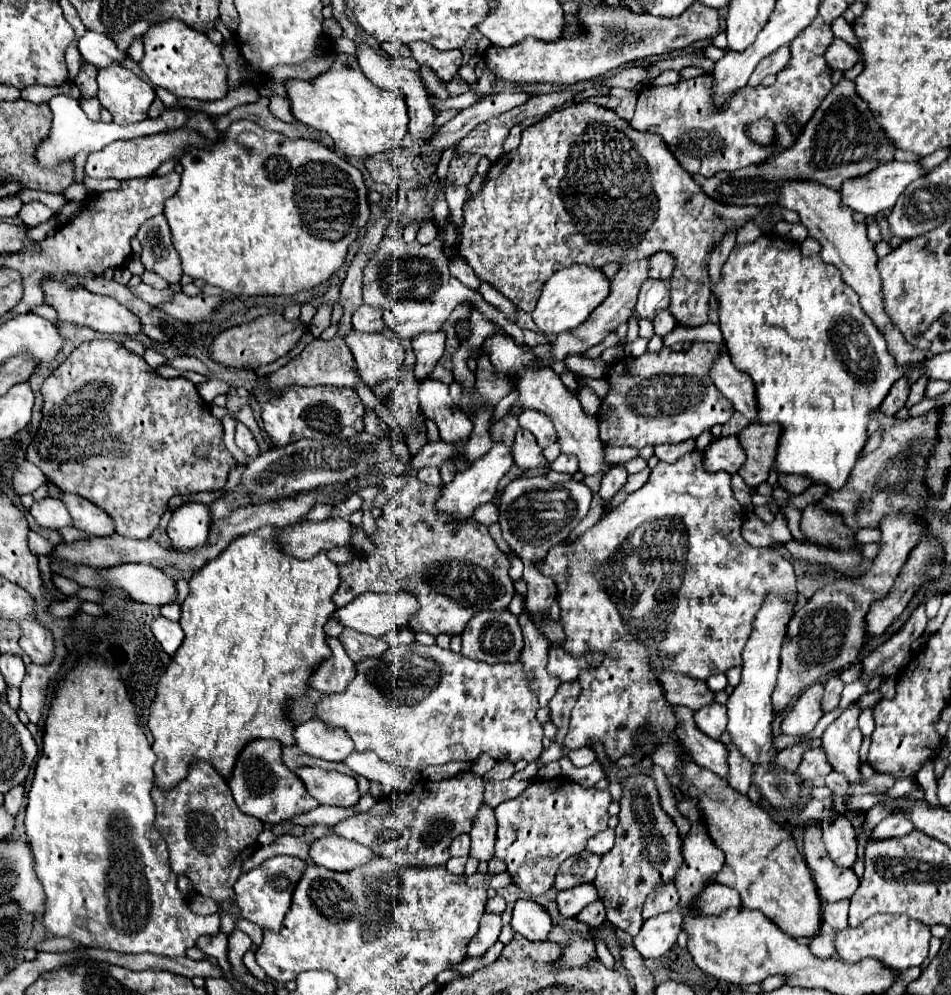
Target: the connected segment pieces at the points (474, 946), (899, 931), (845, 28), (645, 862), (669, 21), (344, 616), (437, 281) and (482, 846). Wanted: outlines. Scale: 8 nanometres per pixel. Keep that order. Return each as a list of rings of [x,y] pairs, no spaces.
[[[484,914],[482,922],[480,922],[480,930],[470,940],[468,956],[482,956],[498,940],[500,930],[502,930],[500,916],[498,914]]]
[[[876,914],[862,922],[858,928],[846,928],[838,932],[836,950],[844,962],[860,962],[864,958],[878,958],[886,966],[902,972],[910,966],[920,966],[928,956],[928,942],[932,934],[922,922],[908,918],[906,914]]]
[[[836,18],[836,22],[832,22],[832,30],[834,30],[834,36],[848,42],[850,46],[854,46],[858,52],[860,52],[860,44],[858,44],[858,38],[852,30],[852,26],[844,20],[844,18]]]
[[[634,776],[628,778],[622,786],[622,800],[620,800],[620,822],[616,826],[616,844],[614,848],[602,856],[602,864],[598,868],[598,876],[594,880],[594,886],[598,890],[600,900],[606,908],[606,920],[612,926],[622,928],[626,934],[636,936],[642,926],[642,906],[652,892],[652,886],[658,886],[660,882],[674,882],[678,868],[684,864],[684,858],[680,854],[680,838],[676,824],[672,818],[662,810],[658,790],[648,776]]]
[[[694,2],[680,18],[656,18],[650,14],[634,14],[626,6],[598,6],[592,8],[584,4],[578,12],[578,20],[584,26],[584,34],[572,40],[560,38],[556,42],[540,42],[536,38],[526,38],[524,42],[498,48],[492,46],[486,50],[484,60],[488,68],[500,76],[502,80],[514,84],[538,84],[538,82],[552,82],[562,88],[568,88],[576,82],[592,80],[602,76],[608,70],[616,70],[622,64],[666,54],[674,50],[688,48],[700,40],[710,40],[720,30],[720,16],[718,10]]]
[[[366,592],[366,594],[360,594],[358,598],[354,598],[350,604],[338,608],[332,614],[332,618],[336,618],[348,630],[356,630],[356,632],[378,638],[378,636],[386,636],[388,632],[392,632],[398,626],[408,624],[408,618],[412,614],[416,614],[416,610],[418,610],[418,600],[408,592],[398,592],[398,594]]]
[[[384,238],[380,242],[380,248],[370,256],[368,264],[364,266],[362,300],[364,304],[382,310],[382,320],[400,340],[412,340],[422,332],[438,332],[450,312],[458,304],[468,300],[479,307],[484,316],[500,324],[515,339],[517,345],[525,345],[522,329],[516,323],[487,303],[478,291],[466,288],[450,274],[448,258],[442,252],[442,238],[436,238],[430,244],[408,244],[404,240]]]
[[[488,804],[480,808],[478,820],[472,826],[470,836],[472,836],[470,856],[488,862],[492,858],[492,848],[496,844],[496,818],[494,818],[494,810]]]

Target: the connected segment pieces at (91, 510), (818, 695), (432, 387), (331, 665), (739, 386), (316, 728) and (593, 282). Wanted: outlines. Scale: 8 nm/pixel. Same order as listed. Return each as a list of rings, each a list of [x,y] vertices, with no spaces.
[[[62,492],[60,500],[64,502],[64,506],[68,506],[74,528],[84,530],[90,536],[110,536],[114,532],[112,518],[98,506],[92,506],[92,502],[88,502],[86,498]]]
[[[820,682],[808,686],[808,690],[804,690],[804,694],[794,702],[792,710],[782,720],[782,732],[788,736],[808,734],[824,714],[822,694],[824,694],[824,686]]]
[[[434,378],[422,380],[418,398],[420,398],[422,414],[438,424],[440,438],[452,442],[456,446],[456,452],[460,452],[470,438],[472,422],[464,412],[456,408],[448,384],[438,382]]]
[[[329,637],[328,645],[332,650],[332,658],[324,660],[320,668],[312,674],[310,686],[324,694],[334,694],[344,690],[352,682],[356,670],[354,670],[354,662],[348,658],[338,638]]]
[[[726,352],[716,358],[710,374],[716,388],[734,404],[736,412],[756,422],[756,386],[752,386],[752,378],[744,372],[740,374]]]
[[[318,718],[296,728],[296,746],[306,754],[330,762],[342,762],[352,752],[352,740],[344,730],[328,730]]]
[[[590,266],[564,268],[560,272],[556,272],[544,284],[536,310],[532,312],[532,320],[536,322],[536,326],[542,334],[560,334],[560,332],[572,330],[578,324],[586,322],[590,312],[604,302],[608,292],[610,292],[608,278],[598,268],[590,268]]]

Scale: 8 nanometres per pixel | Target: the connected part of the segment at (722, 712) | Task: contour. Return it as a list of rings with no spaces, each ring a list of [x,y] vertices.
[[[712,704],[712,706],[702,706],[694,714],[696,726],[710,738],[720,738],[720,734],[726,730],[728,716],[726,716],[726,706],[724,704]]]

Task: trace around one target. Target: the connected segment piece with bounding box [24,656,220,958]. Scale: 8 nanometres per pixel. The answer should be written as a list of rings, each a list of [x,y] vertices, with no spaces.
[[[78,656],[76,666],[58,682],[56,694],[50,700],[48,716],[44,722],[44,738],[42,738],[42,754],[36,764],[36,774],[34,782],[28,792],[28,804],[26,804],[26,836],[28,842],[32,844],[34,858],[36,858],[36,874],[44,886],[46,894],[46,912],[42,916],[46,930],[50,930],[54,936],[66,936],[72,940],[78,940],[88,947],[102,948],[105,950],[114,950],[114,952],[124,954],[138,954],[138,952],[152,952],[160,956],[184,956],[190,946],[196,946],[198,936],[202,934],[218,934],[220,932],[220,916],[198,916],[190,910],[186,904],[182,892],[176,888],[178,876],[172,874],[170,862],[168,862],[168,850],[164,838],[158,834],[154,828],[154,802],[150,798],[152,790],[152,766],[156,762],[156,754],[152,752],[146,734],[142,732],[138,724],[138,714],[132,706],[132,700],[128,696],[126,684],[120,676],[120,672],[108,664],[106,660],[98,656]]]

